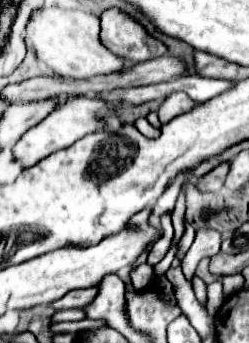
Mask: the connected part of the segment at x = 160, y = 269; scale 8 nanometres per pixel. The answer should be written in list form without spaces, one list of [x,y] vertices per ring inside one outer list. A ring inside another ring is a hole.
[[[178,245],[170,246],[165,257],[156,265],[154,266],[154,273],[157,276],[165,275],[166,271],[170,268],[174,257],[176,256],[176,252],[178,249]]]

